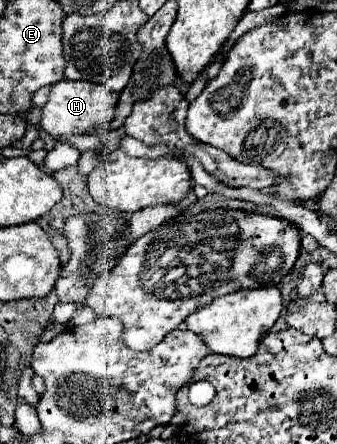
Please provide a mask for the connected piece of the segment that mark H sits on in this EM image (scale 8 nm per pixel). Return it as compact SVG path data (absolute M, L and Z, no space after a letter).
M59 81L51 87L49 101L41 107L41 129L51 137L71 135L71 133L87 133L91 127L105 125L113 119L117 105L117 93L101 87L99 83L89 81Z

